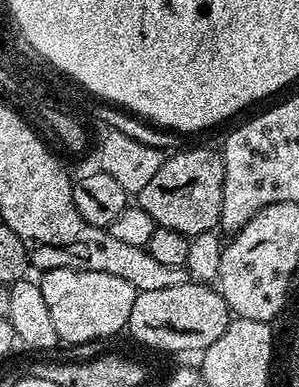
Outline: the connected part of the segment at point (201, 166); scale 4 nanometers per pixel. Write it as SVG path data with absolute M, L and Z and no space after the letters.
M180 150L177 154L169 153L161 168L148 181L146 188L138 193L138 205L150 216L154 216L157 226L174 228L189 236L216 230L220 225L222 200L224 199L224 160L212 150Z

